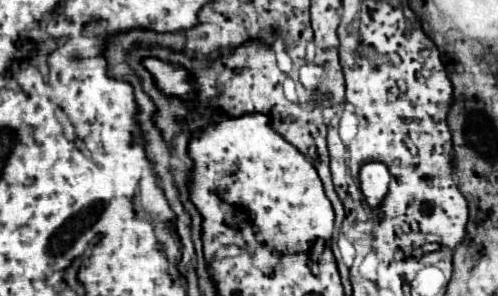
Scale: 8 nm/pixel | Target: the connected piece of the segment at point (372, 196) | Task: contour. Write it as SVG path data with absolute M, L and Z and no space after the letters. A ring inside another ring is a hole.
M367 162L361 166L361 190L369 206L377 208L387 194L389 186L389 172L387 166L381 162Z

